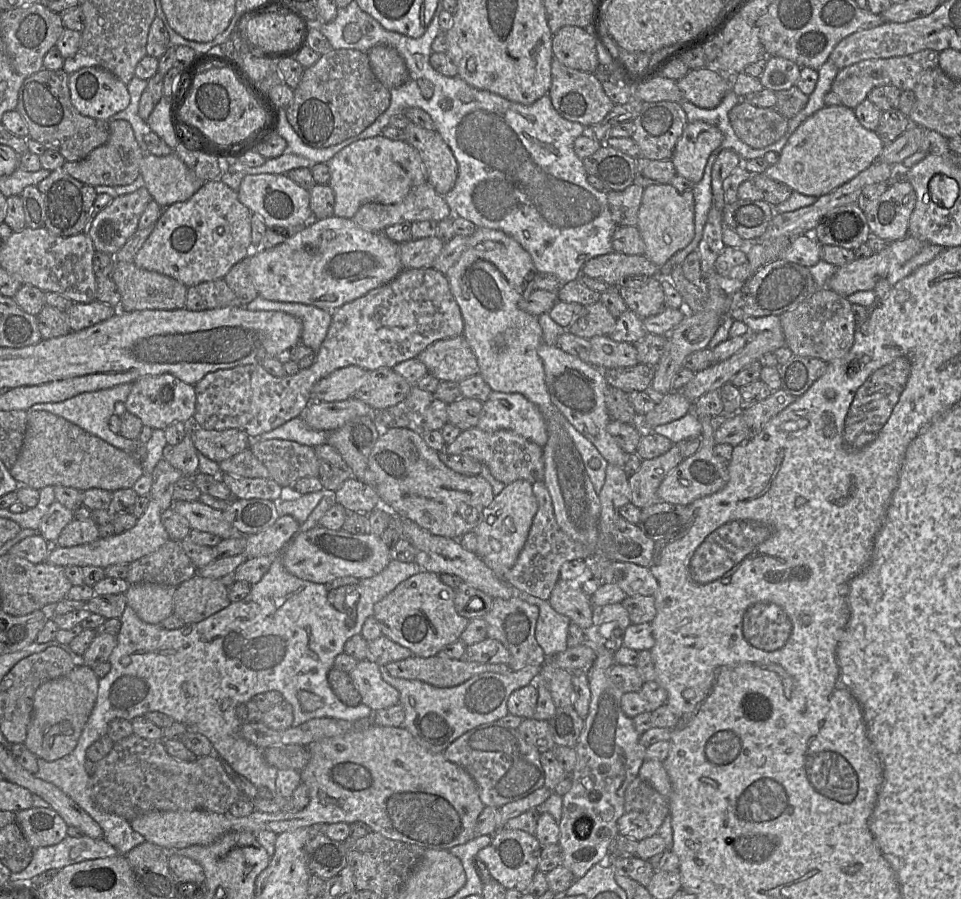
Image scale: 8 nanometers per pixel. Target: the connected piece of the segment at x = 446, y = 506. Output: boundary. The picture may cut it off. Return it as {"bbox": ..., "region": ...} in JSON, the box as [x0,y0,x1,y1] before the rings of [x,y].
{"bbox":[368,428,495,540],"region":[[[407,428],[383,429],[370,453],[368,465],[370,470],[375,474],[375,490],[381,499],[381,506],[390,510],[394,515],[406,517],[414,521],[419,526],[427,529],[435,535],[459,540],[464,534],[473,532],[482,521],[484,509],[493,502],[495,497],[491,485],[480,474],[475,476],[466,476],[454,472],[441,461],[440,453],[431,449],[425,443],[421,435]]]}

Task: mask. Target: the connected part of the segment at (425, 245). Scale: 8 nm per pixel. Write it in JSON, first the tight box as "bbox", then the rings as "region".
{"bbox":[400,238,444,269],"region":[[[437,238],[412,239],[400,244],[400,259],[404,269],[432,268],[435,258],[444,247]]]}

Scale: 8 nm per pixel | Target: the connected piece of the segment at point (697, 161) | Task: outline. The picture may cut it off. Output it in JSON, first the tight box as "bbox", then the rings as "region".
{"bbox":[671,121,723,184],"region":[[[703,121],[688,123],[671,158],[676,173],[693,184],[698,183],[710,154],[722,141],[723,134],[717,126]]]}

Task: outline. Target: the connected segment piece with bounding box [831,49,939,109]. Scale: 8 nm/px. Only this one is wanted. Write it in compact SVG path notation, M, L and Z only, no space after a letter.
M931 49L907 56L860 61L839 70L831 91L840 98L842 105L854 109L867 98L873 88L878 86L891 85L901 91L913 91L919 76L924 71L937 67L938 64L939 52Z

